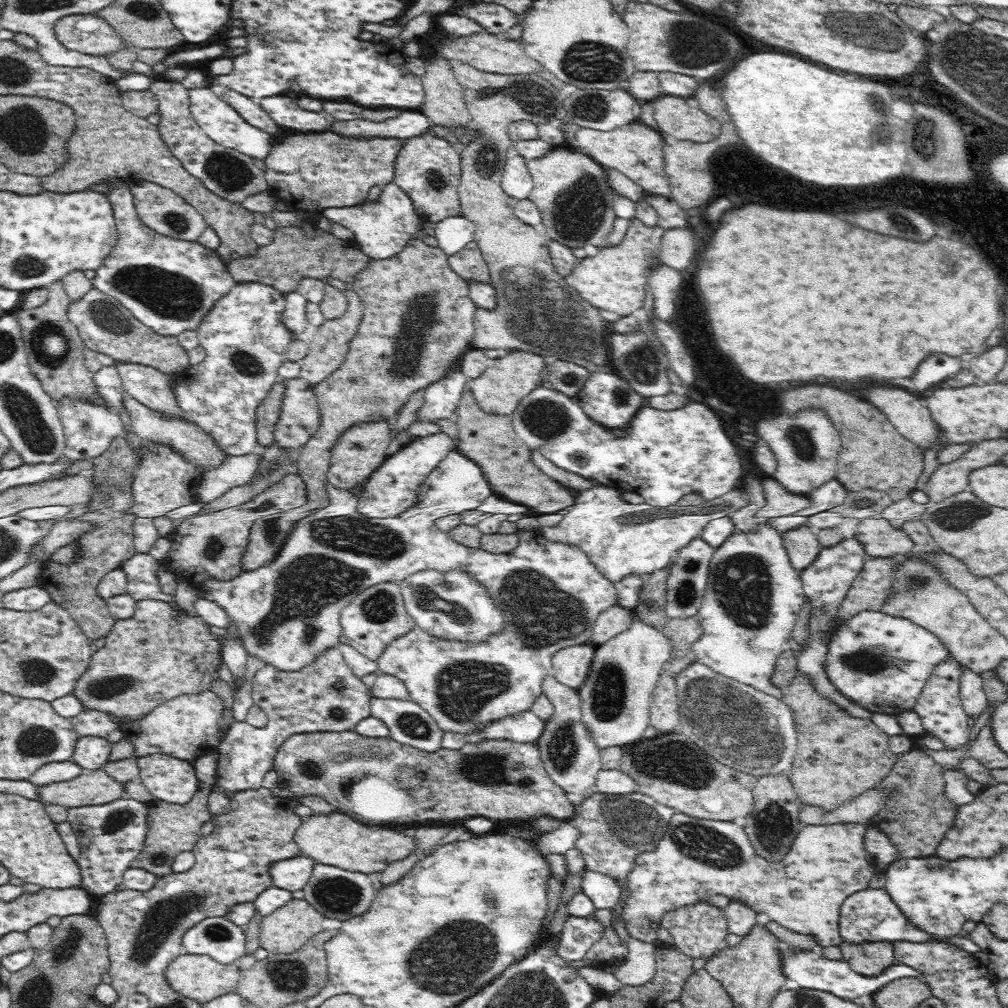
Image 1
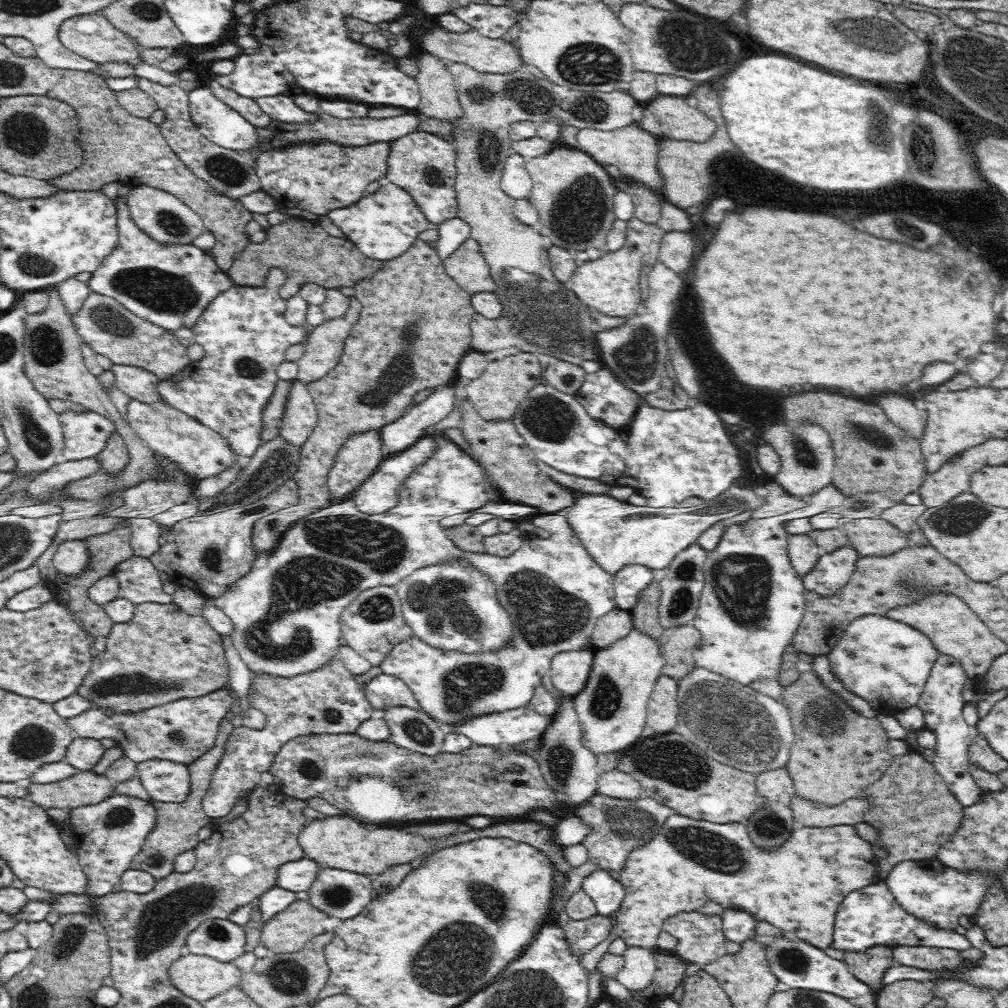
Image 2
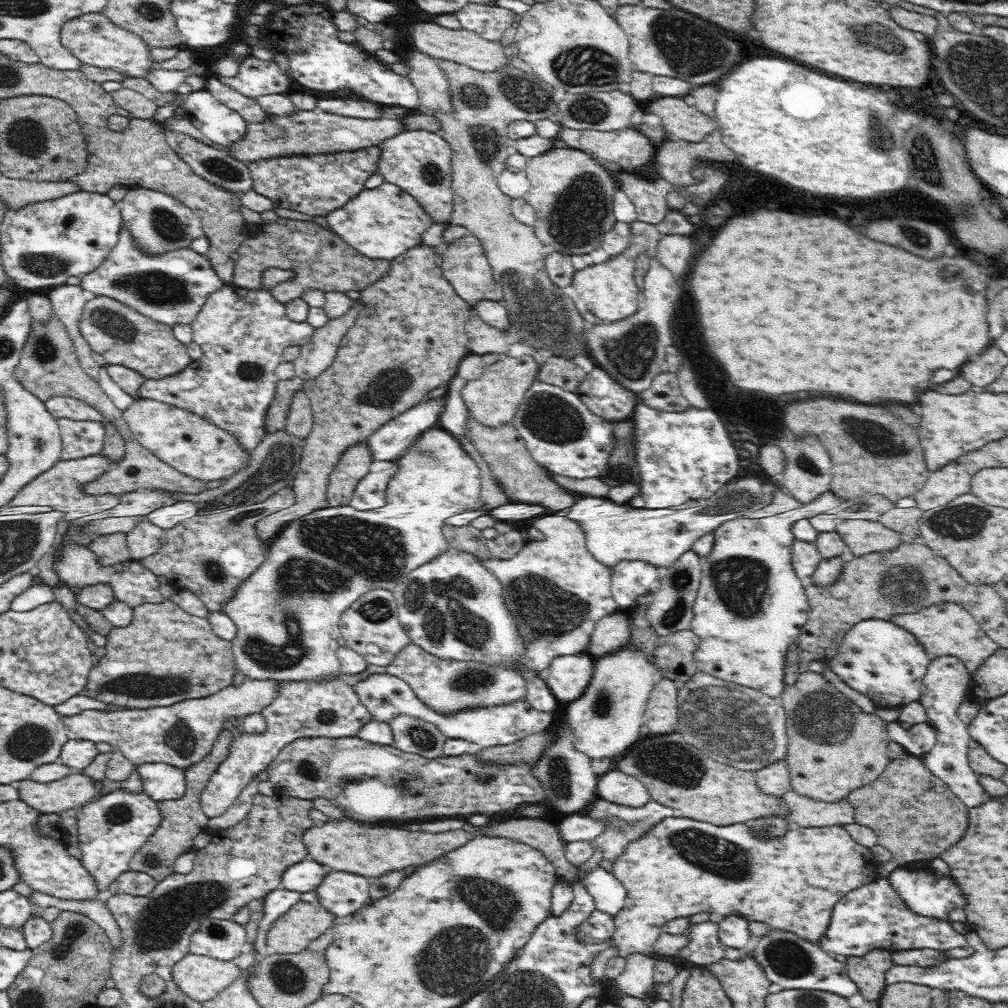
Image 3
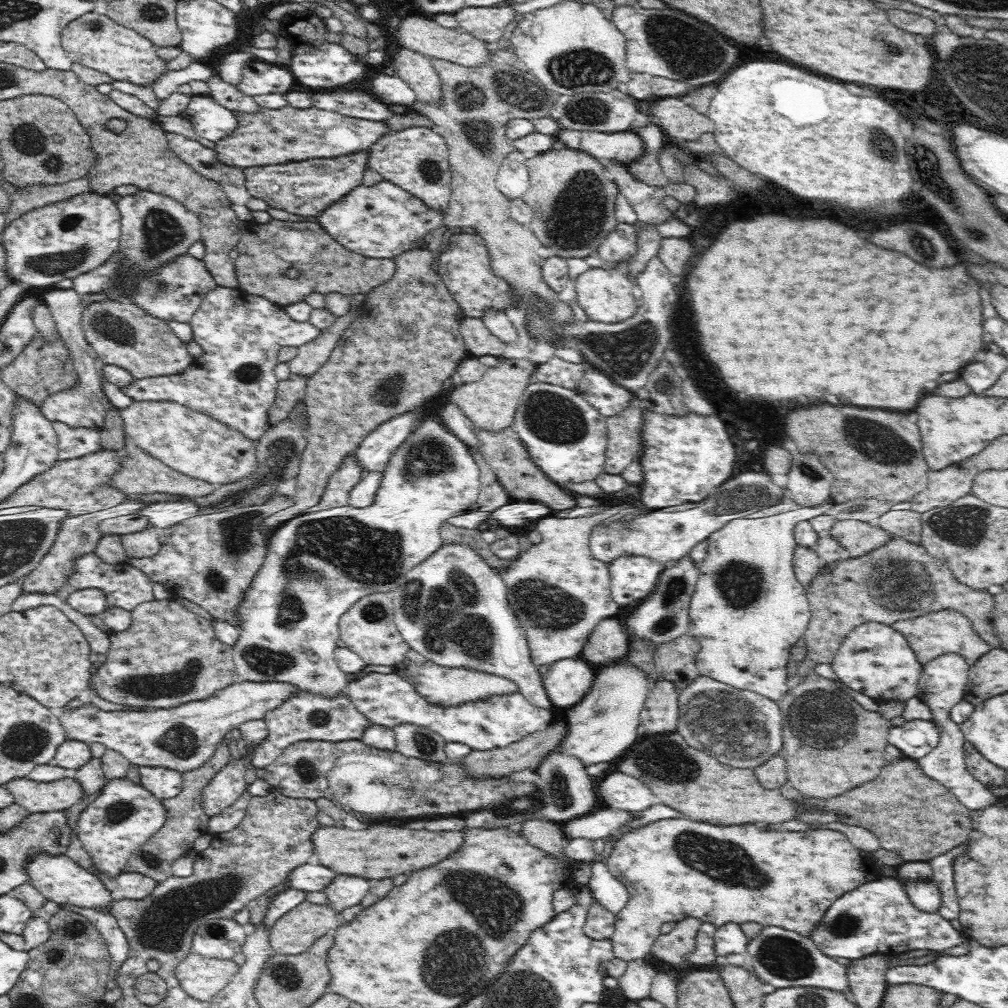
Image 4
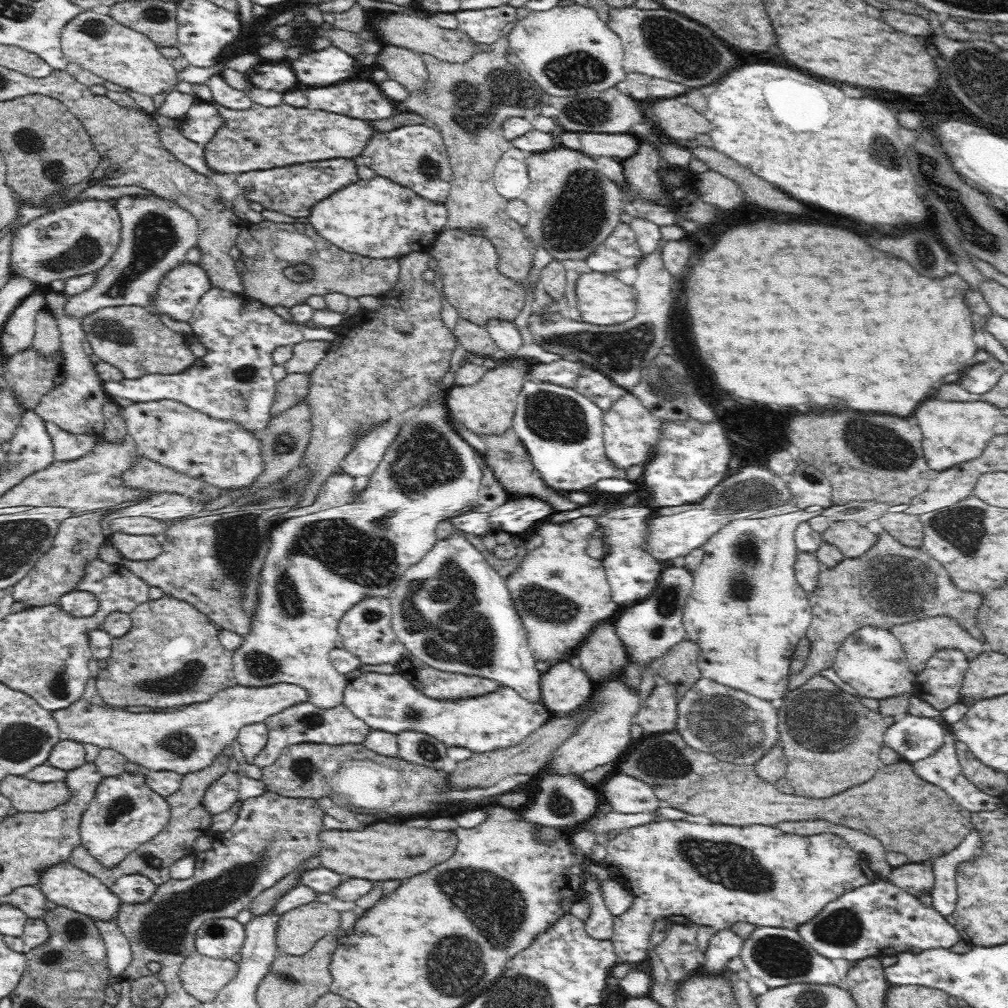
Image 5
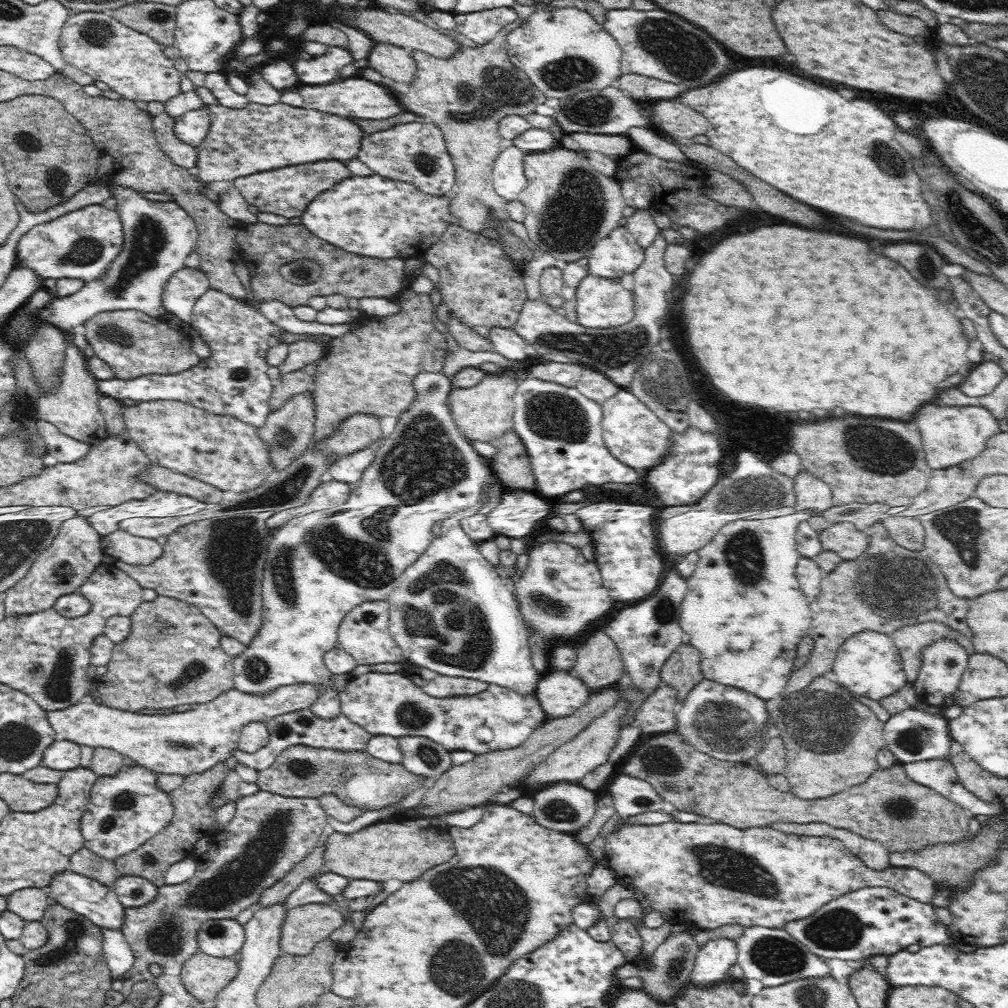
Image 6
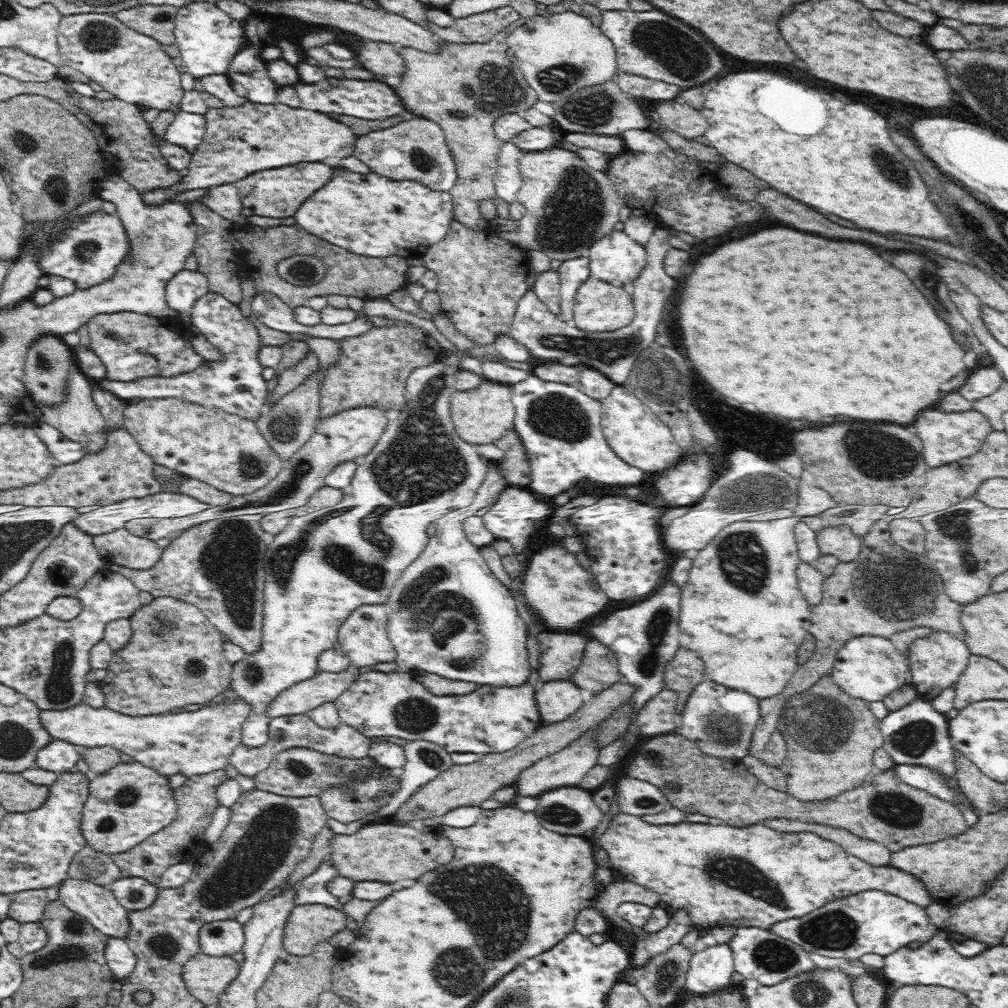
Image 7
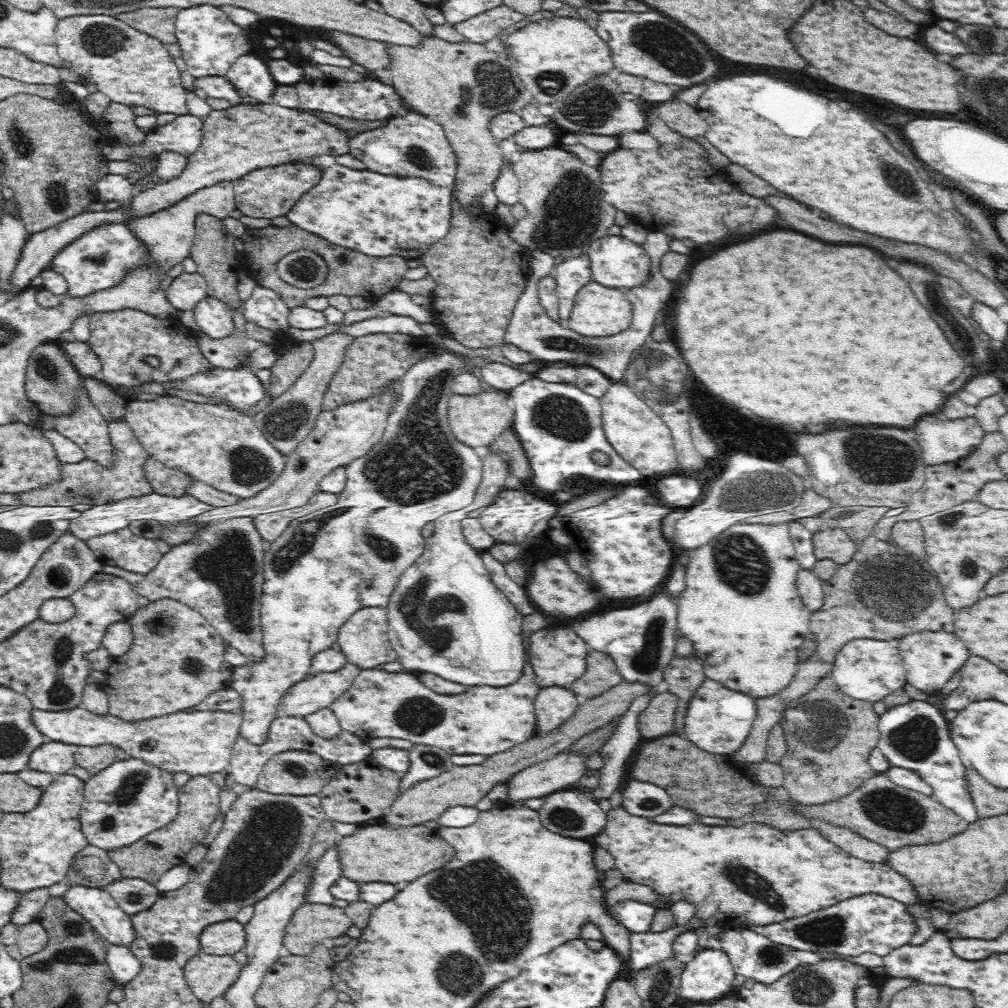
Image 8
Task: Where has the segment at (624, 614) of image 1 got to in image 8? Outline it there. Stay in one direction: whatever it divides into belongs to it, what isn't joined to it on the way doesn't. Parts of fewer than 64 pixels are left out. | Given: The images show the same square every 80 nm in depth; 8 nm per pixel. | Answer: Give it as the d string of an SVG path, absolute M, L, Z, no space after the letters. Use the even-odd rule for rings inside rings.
M589 648L586 670L568 688L574 695L580 694L580 696L592 699L594 696L598 697L606 693L623 681L624 678L618 672L616 663L609 654Z

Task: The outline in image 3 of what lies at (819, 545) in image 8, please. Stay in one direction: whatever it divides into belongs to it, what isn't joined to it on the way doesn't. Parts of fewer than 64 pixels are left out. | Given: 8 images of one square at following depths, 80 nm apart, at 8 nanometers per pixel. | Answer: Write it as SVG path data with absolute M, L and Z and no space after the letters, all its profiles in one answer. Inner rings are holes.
M841 520L836 531L849 546L854 557L872 552L891 551L905 541L902 534L878 520Z

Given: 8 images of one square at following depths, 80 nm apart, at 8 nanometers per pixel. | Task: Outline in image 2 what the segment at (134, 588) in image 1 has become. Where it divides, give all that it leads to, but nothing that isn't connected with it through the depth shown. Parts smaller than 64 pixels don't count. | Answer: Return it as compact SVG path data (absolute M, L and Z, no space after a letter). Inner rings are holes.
M133 555L117 564L112 573L119 580L121 596L134 605L144 602L172 603L173 596L163 591L161 573L149 558Z

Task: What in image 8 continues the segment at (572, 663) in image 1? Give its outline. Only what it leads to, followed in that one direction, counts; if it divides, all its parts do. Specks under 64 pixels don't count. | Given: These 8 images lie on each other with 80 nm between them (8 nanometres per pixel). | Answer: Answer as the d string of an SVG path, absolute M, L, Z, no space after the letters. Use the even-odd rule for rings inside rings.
M553 685L542 688L535 699L536 732L550 733L564 725L580 705L576 701L576 695L568 687Z

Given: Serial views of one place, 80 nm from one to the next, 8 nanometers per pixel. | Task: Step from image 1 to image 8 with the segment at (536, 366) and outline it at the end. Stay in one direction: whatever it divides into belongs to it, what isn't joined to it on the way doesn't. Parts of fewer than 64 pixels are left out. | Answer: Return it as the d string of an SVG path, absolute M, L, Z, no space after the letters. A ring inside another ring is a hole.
M482 388L478 394L456 394L450 397L447 417L453 436L462 444L477 449L492 445L504 430L513 428L513 403L509 393L503 390L485 390Z

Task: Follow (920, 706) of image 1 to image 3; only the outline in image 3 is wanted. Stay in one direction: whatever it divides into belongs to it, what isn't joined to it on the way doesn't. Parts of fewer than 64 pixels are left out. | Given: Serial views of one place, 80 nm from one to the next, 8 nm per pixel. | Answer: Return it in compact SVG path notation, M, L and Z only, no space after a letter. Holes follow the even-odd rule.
M939 655L928 665L919 699L919 704L925 709L927 723L934 728L937 736L936 745L922 756L924 764L929 772L934 777L941 778L969 809L983 805L988 798L991 798L969 765L969 743L972 738L968 725L964 724L958 716L958 709L964 702L964 698L967 698L971 675L959 658Z

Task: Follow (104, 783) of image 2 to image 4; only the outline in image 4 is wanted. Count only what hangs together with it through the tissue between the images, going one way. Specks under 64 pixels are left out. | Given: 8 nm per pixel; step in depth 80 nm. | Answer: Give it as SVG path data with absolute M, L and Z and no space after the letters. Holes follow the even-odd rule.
M26 776L4 785L12 793L14 802L30 813L64 811L87 796L73 777L43 783Z

